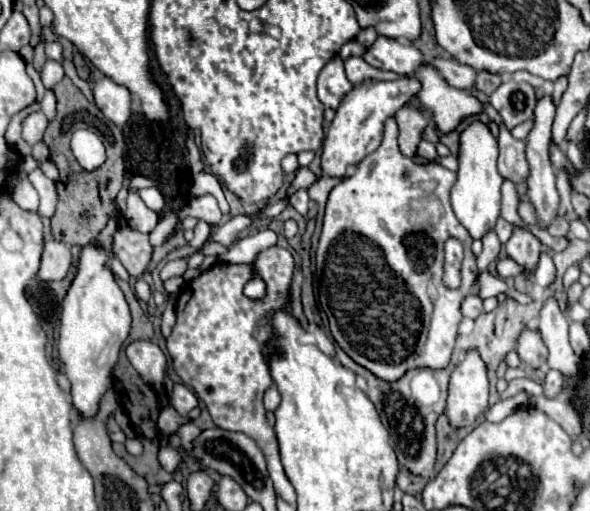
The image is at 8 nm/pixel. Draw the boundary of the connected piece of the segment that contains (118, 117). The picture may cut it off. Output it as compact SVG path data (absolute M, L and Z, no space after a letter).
M108 76L95 81L92 90L95 104L106 121L115 126L126 125L132 114L130 90Z

